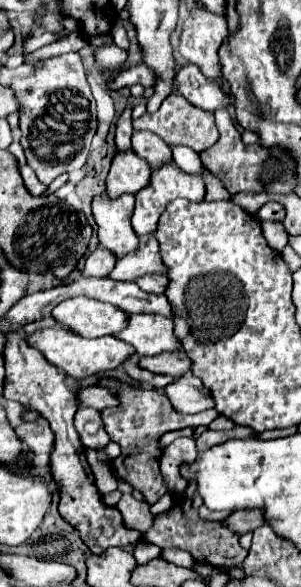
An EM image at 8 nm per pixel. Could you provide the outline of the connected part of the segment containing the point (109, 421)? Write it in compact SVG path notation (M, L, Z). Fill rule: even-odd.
M102 377L102 379L98 379L96 385L116 391L116 397L120 401L118 407L102 411L102 421L104 421L104 427L110 435L110 439L120 443L122 457L128 457L128 459L124 459L122 469L114 469L114 473L118 477L122 477L124 481L128 481L134 489L138 489L148 503L156 503L166 493L166 483L164 483L164 477L160 475L159 461L163 449L156 443L158 437L162 433L174 431L174 429L208 425L212 419L218 417L218 411L206 409L206 411L194 413L194 415L180 415L172 409L172 405L168 403L168 397L158 389L132 387L132 385L120 383L118 379L112 379L112 377Z

